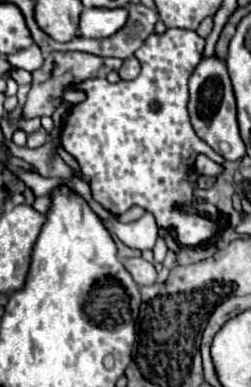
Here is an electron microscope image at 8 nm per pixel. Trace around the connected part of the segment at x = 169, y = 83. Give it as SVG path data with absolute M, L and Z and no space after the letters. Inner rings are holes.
M167 28L163 34L153 32L135 52L135 58L141 62L141 74L135 80L111 84L105 78L89 78L73 86L85 92L87 98L69 110L61 134L61 144L81 166L81 174L91 186L93 200L105 206L111 214L123 214L131 206L141 206L155 216L157 226L161 230L169 230L181 246L189 248L199 248L201 244L215 240L221 234L221 230L227 226L223 216L211 218L181 210L181 206L191 206L193 202L193 192L187 178L191 166L195 164L195 158L199 154L205 154L215 162L225 162L225 158L221 158L221 154L217 154L207 142L197 138L187 114L187 98L189 98L187 80L189 74L195 70L197 62L203 58L203 48L205 48L205 38L201 38L193 30ZM151 102L157 102L161 108L153 112Z

